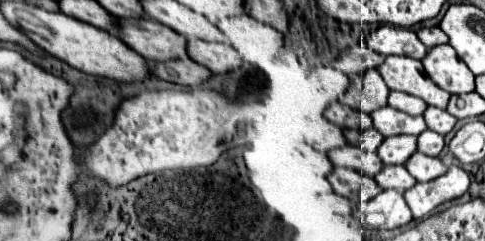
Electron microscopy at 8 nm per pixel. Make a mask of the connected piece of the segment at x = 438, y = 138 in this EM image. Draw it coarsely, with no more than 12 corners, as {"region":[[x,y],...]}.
{"region":[[423,131],[417,137],[417,151],[437,157],[443,149],[443,135]]}

